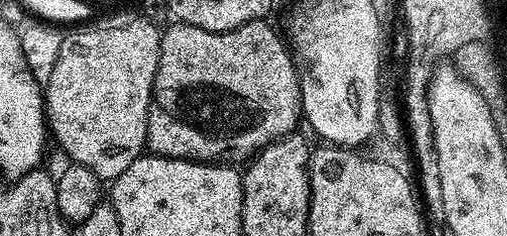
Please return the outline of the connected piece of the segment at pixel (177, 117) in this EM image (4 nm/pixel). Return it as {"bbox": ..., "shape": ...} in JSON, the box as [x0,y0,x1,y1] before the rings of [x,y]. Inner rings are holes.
{"bbox":[146,19,303,166],"shape":[[[265,19],[253,20],[239,28],[233,28],[227,32],[209,32],[203,28],[197,28],[191,24],[174,22],[170,29],[162,32],[160,42],[160,54],[158,55],[158,69],[154,79],[154,91],[150,114],[146,123],[146,148],[155,156],[171,156],[177,160],[197,160],[204,164],[228,164],[242,166],[254,159],[261,149],[267,148],[272,142],[289,136],[294,128],[303,119],[302,115],[302,81],[298,75],[293,55],[287,41],[283,39],[272,25],[266,24]]]}

